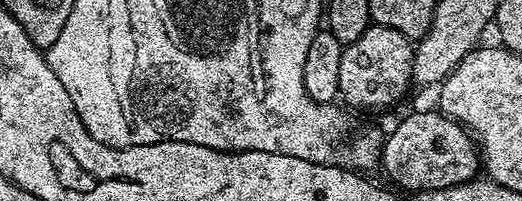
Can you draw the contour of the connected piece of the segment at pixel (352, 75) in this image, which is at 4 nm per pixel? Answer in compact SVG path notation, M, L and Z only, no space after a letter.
M369 25L354 43L344 46L338 70L340 97L356 109L388 109L403 99L408 88L413 88L413 42L394 27Z

